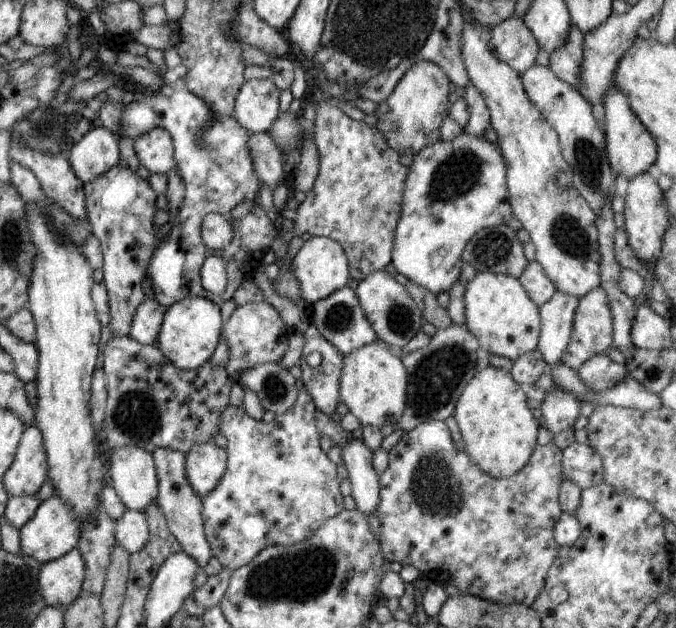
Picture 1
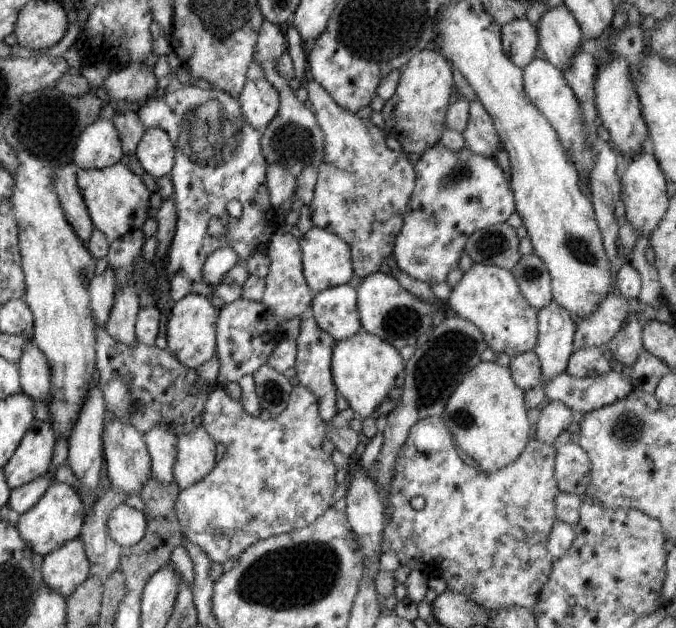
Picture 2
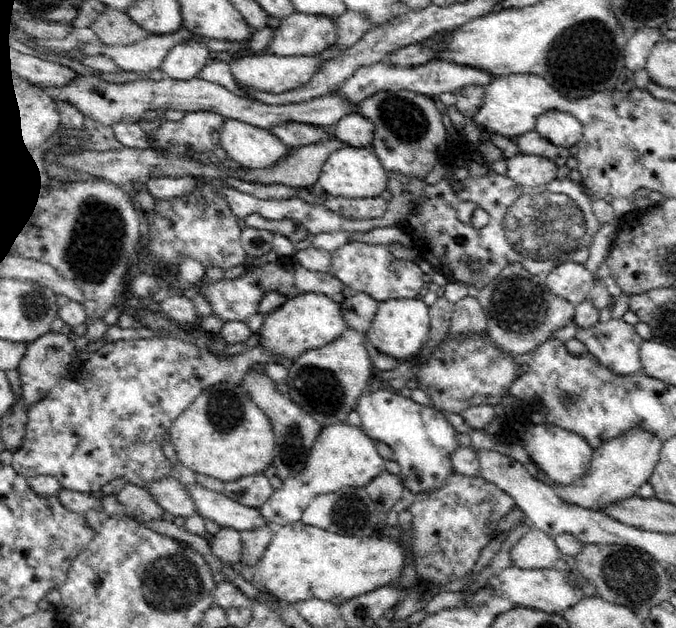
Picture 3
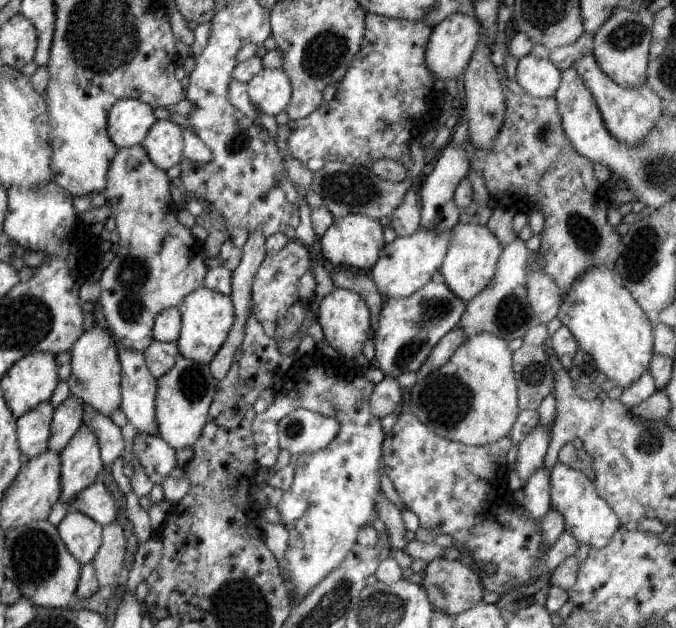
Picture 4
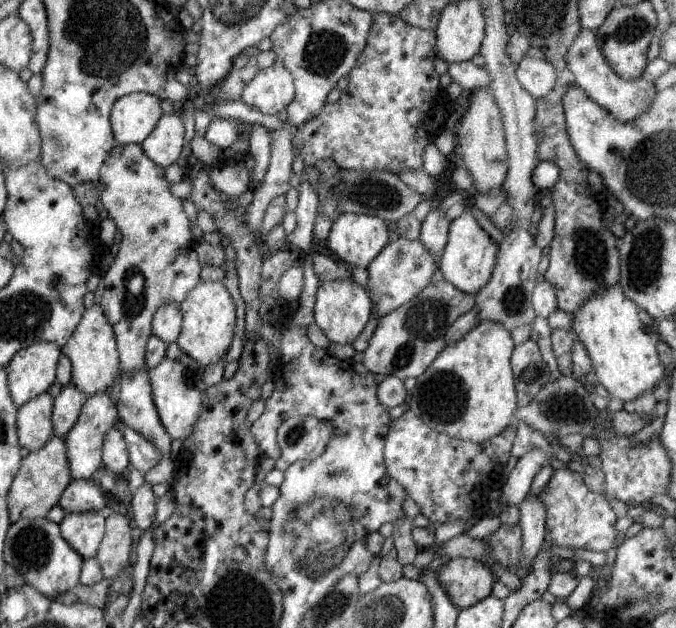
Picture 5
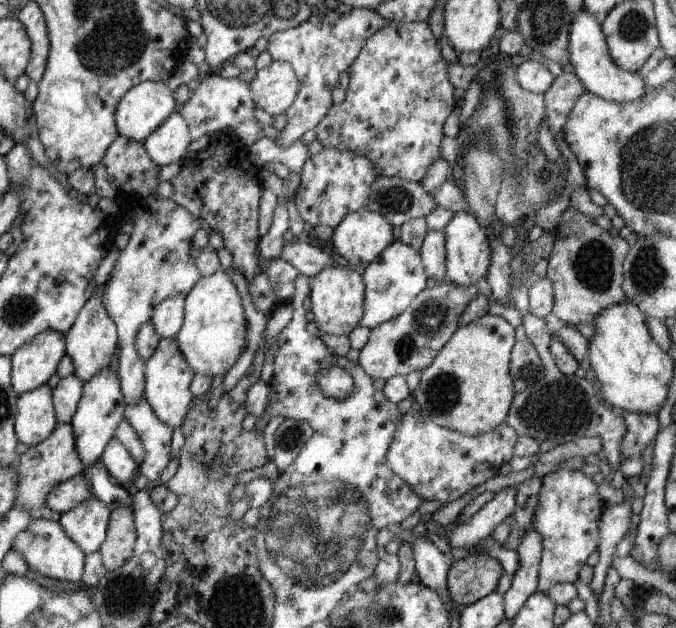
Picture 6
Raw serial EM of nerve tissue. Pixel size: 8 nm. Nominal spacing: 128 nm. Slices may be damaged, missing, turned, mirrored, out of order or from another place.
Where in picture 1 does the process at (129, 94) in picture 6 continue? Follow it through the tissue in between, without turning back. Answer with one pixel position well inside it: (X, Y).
(96, 152)

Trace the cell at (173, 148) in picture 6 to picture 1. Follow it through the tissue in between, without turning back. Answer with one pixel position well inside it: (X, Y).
(154, 150)

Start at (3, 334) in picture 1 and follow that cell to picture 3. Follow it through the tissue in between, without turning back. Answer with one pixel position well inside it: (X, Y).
(305, 34)

